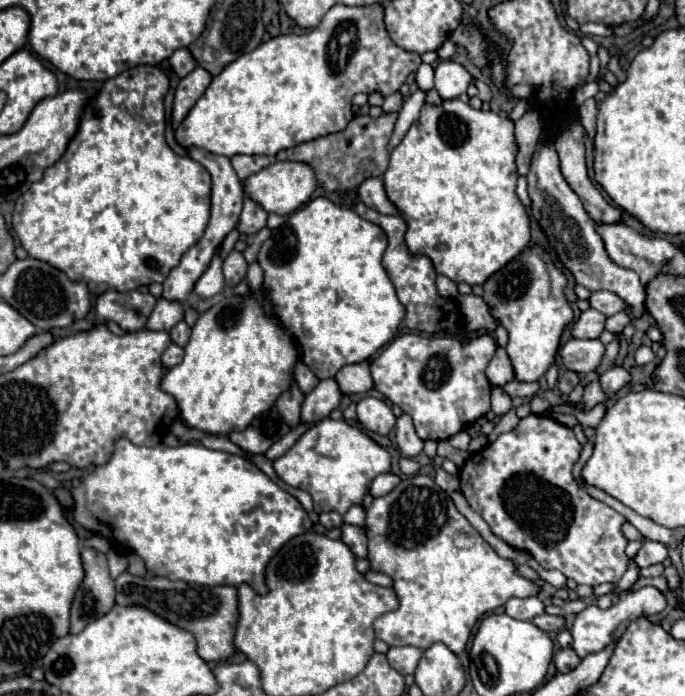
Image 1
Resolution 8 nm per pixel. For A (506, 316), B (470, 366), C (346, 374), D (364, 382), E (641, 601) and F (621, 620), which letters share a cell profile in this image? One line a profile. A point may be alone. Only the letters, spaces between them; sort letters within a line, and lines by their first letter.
A
B
C D
E F

